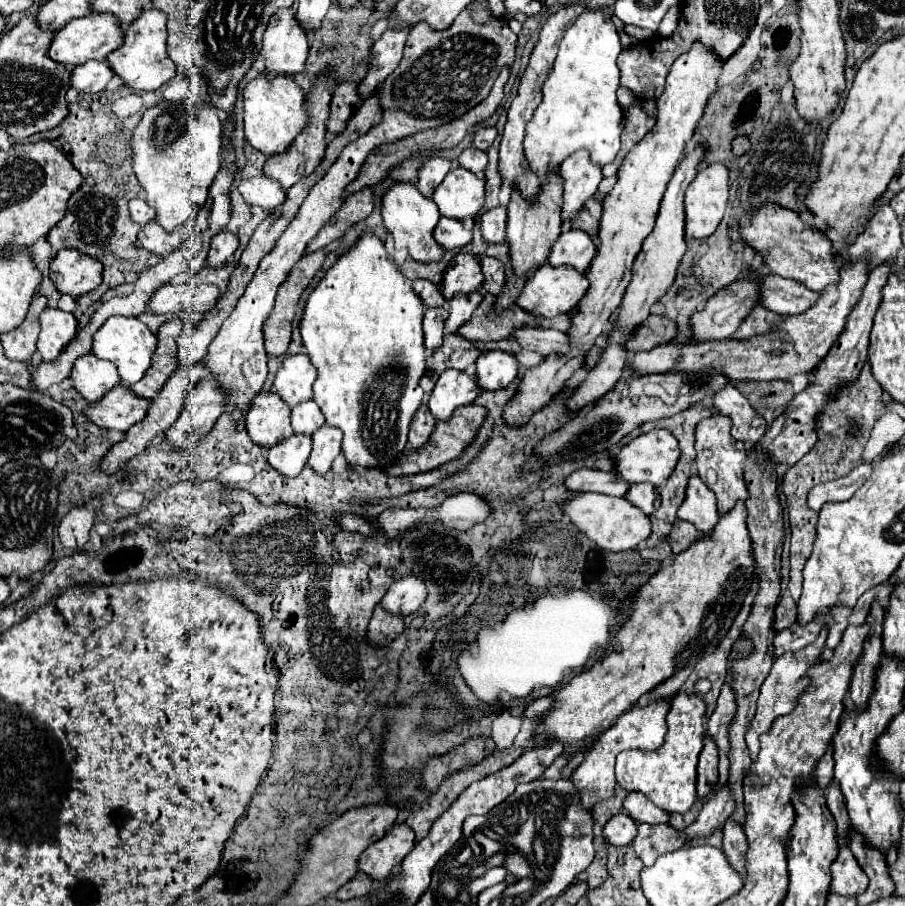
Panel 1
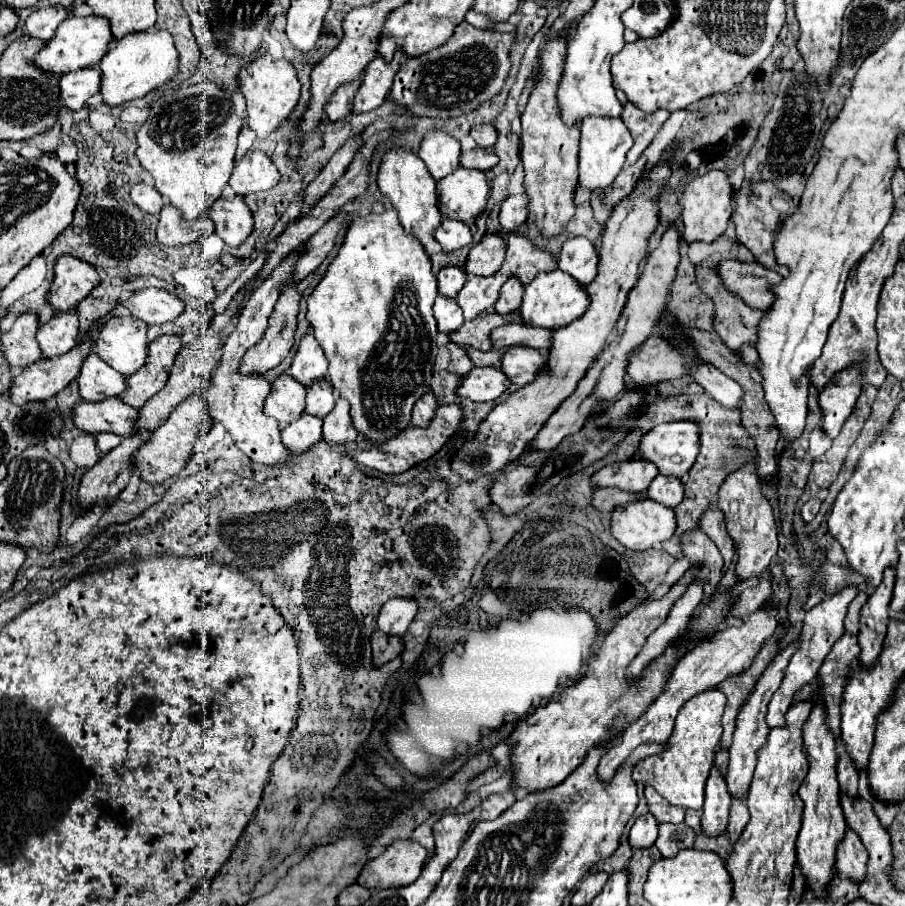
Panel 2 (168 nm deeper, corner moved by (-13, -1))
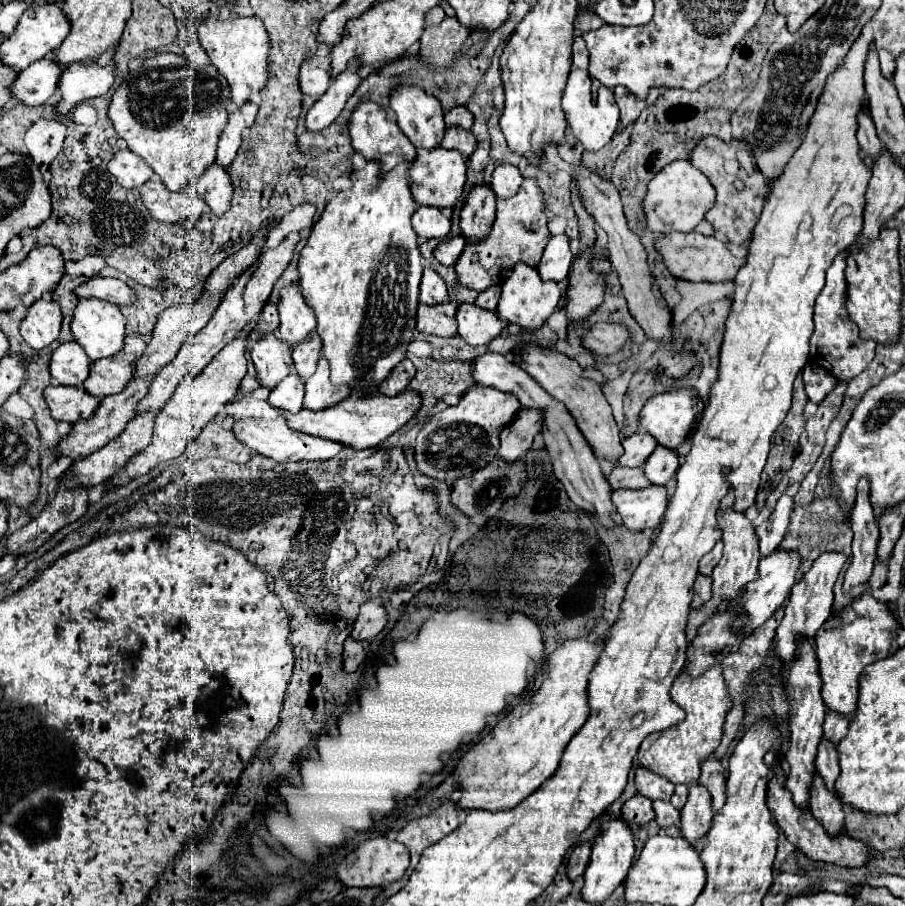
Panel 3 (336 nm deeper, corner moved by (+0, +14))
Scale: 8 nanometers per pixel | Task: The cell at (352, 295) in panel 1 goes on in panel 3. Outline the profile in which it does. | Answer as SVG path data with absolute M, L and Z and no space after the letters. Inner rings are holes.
M366 163L366 167L362 171L352 171L352 187L346 191L340 191L334 199L330 199L326 203L324 213L320 215L318 223L312 227L312 233L306 241L306 247L300 251L300 261L298 261L298 273L300 273L300 289L304 295L306 305L314 311L318 327L316 333L322 339L322 355L328 359L330 363L330 371L332 371L332 383L340 383L340 385L348 385L352 391L354 399L362 399L362 397L374 397L380 395L378 387L390 377L390 373L394 371L394 367L398 363L402 363L406 359L408 353L408 345L414 339L414 325L416 325L416 309L418 309L418 295L420 295L420 279L422 279L422 257L418 251L418 235L412 229L412 215L416 211L416 203L410 195L410 185L408 185L408 165L398 165L392 171L388 171L382 179L378 179L378 165L376 163Z

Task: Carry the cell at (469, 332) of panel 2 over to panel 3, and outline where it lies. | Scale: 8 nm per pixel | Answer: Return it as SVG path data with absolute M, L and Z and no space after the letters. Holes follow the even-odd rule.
M448 301L434 307L418 305L416 327L424 333L434 333L440 337L454 337L458 333L456 313L458 313L458 301Z

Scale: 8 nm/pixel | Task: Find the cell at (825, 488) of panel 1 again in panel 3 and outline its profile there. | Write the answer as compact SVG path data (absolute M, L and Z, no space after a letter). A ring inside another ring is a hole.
M782 495L778 499L778 505L776 505L774 513L770 515L770 519L764 525L756 527L762 555L770 555L770 553L774 553L778 549L780 541L786 535L786 527L790 523L792 509L794 509L794 499L790 495Z

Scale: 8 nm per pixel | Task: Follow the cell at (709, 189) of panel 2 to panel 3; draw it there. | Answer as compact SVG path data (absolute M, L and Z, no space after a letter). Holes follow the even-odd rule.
M674 161L666 165L648 185L644 199L644 213L648 227L654 233L672 233L672 231L694 231L696 225L704 219L710 207L714 207L716 191L708 177L700 173L690 161Z

